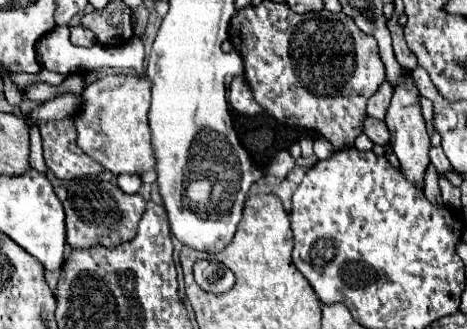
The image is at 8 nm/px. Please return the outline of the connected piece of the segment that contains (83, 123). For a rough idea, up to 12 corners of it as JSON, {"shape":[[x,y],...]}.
{"shape":[[149,82],[83,90],[77,146],[113,174],[155,168]]}

